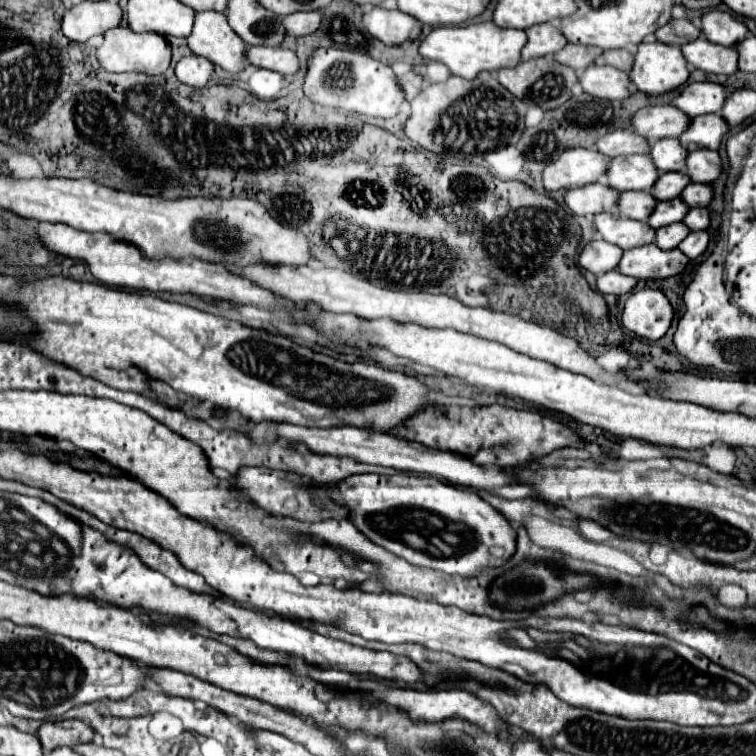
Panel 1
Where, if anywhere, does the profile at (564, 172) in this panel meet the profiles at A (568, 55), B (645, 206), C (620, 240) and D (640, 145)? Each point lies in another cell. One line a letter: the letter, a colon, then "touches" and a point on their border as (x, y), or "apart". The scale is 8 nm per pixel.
A: apart
B: apart
C: apart
D: touches (601, 152)

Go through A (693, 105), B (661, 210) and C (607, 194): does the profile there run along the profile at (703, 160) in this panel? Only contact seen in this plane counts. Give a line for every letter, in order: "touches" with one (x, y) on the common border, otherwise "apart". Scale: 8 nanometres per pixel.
A: apart
B: apart
C: apart

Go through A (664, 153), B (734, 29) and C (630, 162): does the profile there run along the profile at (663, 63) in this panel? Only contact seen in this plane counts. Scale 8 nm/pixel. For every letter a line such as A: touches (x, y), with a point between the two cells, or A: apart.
A: apart
B: apart
C: apart

